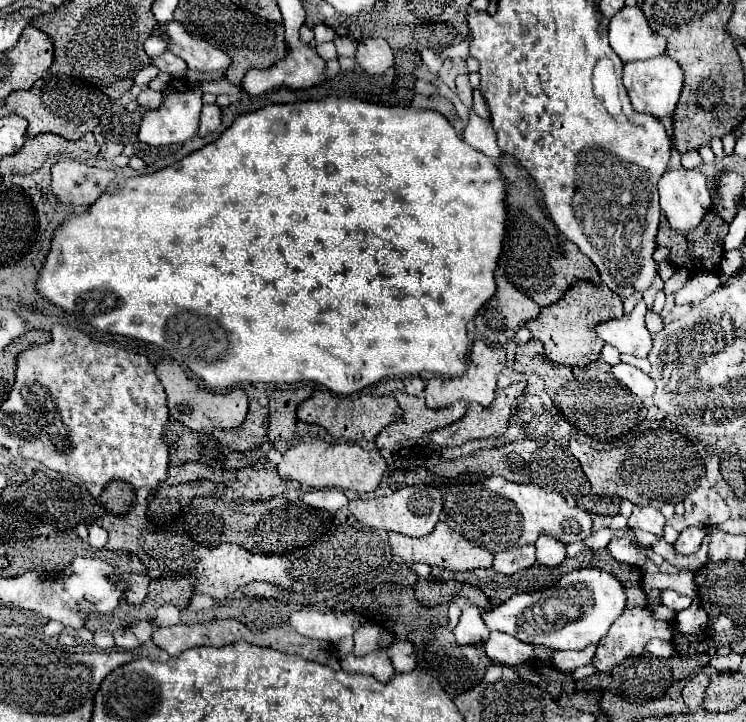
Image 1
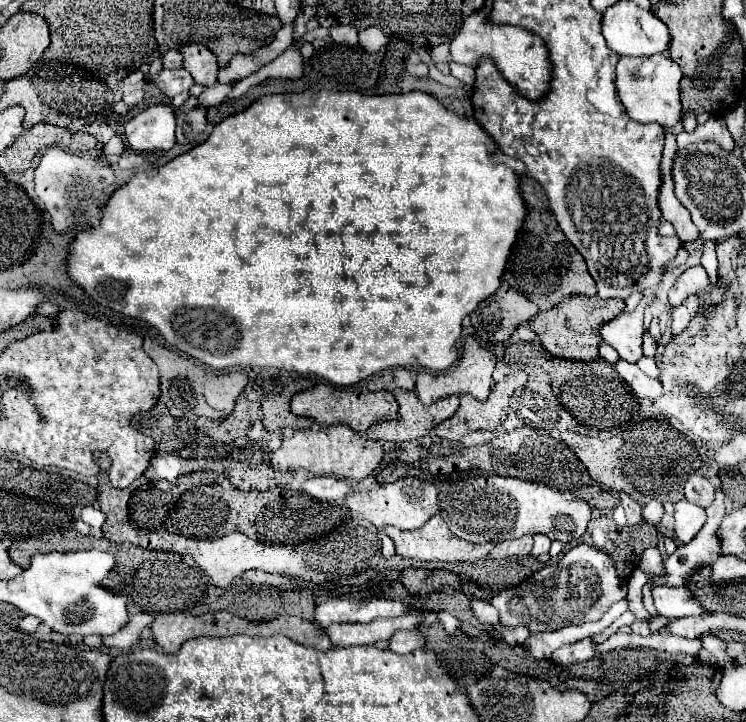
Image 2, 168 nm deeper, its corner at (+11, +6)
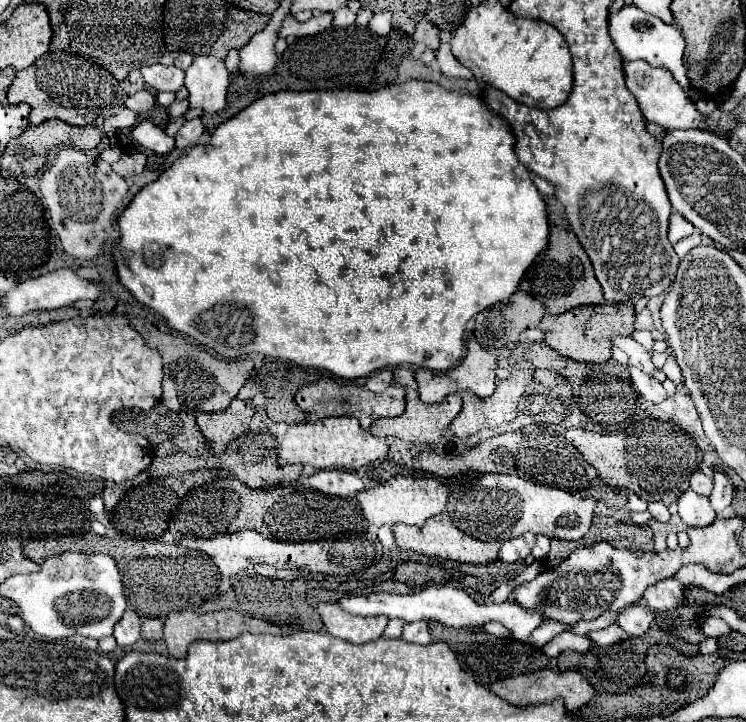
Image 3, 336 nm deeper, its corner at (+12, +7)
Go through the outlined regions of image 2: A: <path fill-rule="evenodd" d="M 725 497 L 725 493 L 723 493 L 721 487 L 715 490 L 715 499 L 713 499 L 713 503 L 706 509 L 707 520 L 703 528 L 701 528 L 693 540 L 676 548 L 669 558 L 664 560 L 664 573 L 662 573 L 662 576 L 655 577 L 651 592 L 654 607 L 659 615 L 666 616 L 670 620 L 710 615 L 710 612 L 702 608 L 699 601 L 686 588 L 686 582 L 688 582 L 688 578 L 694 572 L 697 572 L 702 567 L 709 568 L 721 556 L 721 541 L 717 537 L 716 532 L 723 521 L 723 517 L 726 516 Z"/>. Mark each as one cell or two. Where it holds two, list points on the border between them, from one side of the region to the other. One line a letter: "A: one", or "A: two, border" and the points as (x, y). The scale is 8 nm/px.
A: two, border (685, 585), (654, 585), (652, 587)

